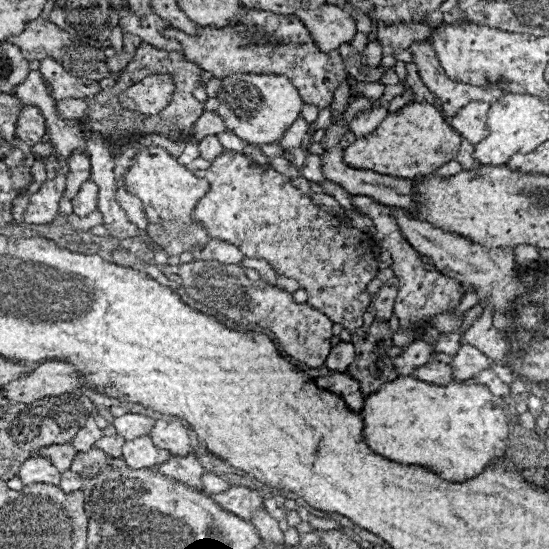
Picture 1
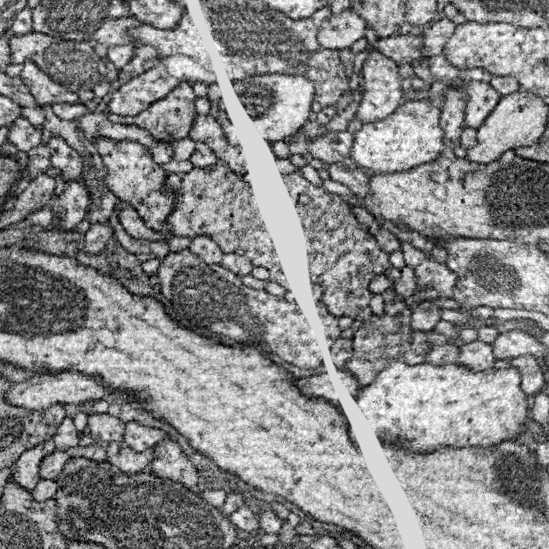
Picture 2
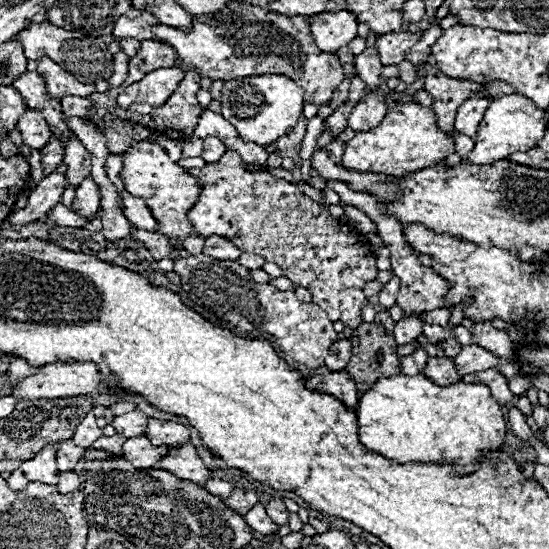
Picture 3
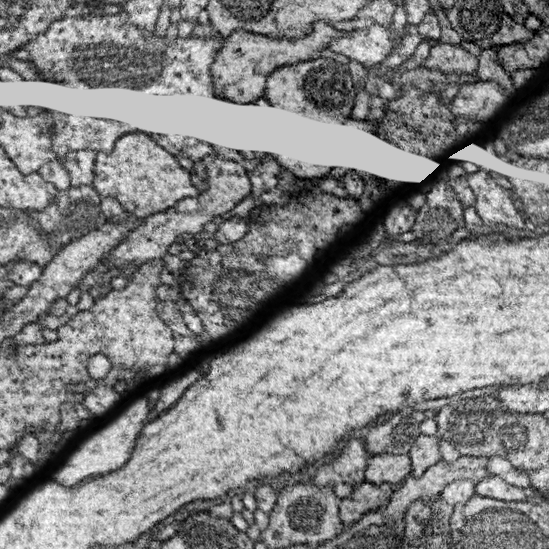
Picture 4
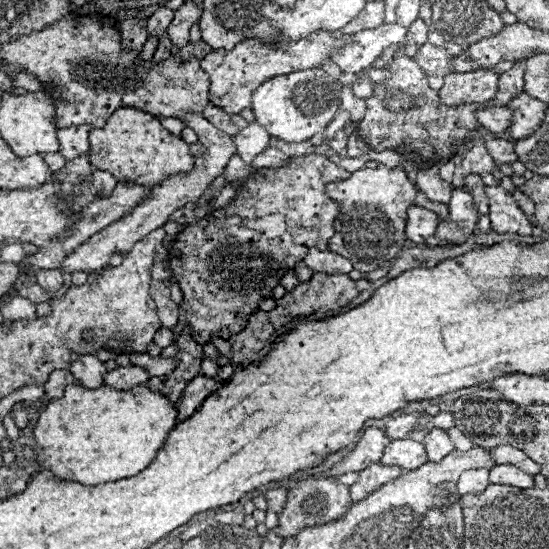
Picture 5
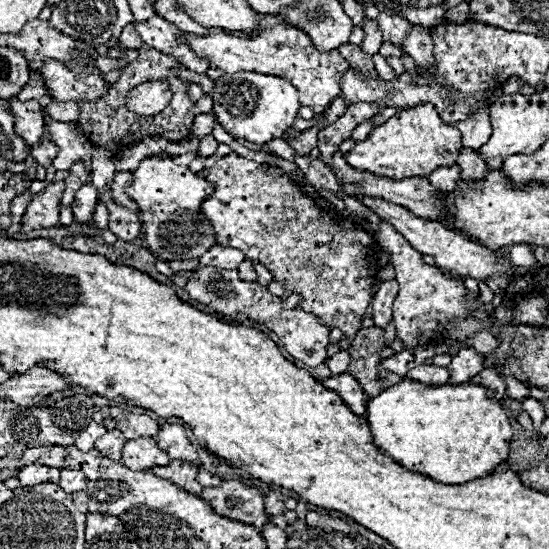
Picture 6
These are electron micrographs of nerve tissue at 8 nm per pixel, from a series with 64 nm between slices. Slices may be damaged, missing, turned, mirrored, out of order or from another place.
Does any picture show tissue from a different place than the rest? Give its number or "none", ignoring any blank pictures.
none

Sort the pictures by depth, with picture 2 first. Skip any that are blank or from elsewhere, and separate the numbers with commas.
2, 3, 1, 6, 5, 4

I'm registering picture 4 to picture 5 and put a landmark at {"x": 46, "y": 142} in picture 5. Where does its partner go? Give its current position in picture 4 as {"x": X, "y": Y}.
{"x": 51, "y": 162}

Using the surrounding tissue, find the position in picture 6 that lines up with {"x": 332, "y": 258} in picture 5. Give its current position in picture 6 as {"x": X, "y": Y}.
{"x": 216, "y": 258}

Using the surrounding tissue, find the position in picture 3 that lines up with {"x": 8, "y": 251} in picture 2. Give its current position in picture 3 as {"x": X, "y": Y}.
{"x": 20, "y": 246}

